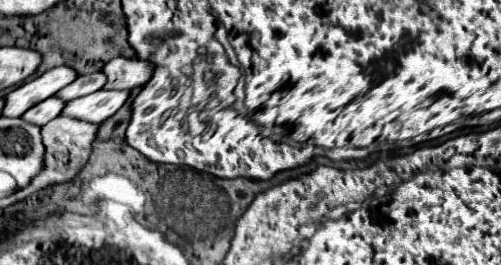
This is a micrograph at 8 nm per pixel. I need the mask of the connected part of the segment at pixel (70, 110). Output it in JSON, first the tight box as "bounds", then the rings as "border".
{"bounds":[63,89,129,123],"border":[[[101,89],[97,93],[89,93],[81,99],[73,99],[65,105],[63,115],[75,117],[89,123],[101,123],[109,119],[129,97],[129,91],[107,91]]]}

